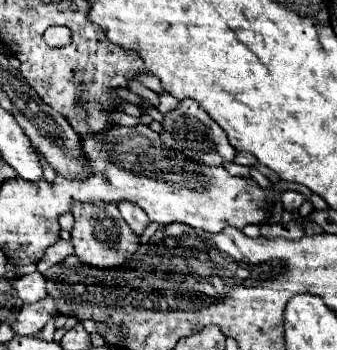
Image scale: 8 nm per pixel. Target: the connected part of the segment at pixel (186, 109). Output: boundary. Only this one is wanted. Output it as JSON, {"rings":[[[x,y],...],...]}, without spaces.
{"rings":[[[182,99],[176,109],[164,115],[160,141],[166,147],[172,147],[174,151],[182,153],[184,157],[208,167],[220,167],[224,165],[224,161],[234,161],[236,157],[236,149],[230,145],[226,131],[194,99]]]}

